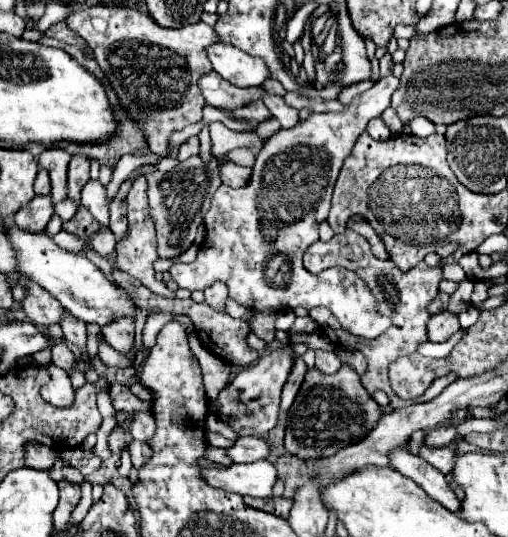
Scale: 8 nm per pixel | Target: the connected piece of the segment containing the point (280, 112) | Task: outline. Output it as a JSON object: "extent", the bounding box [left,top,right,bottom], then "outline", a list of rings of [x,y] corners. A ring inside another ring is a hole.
{"extent":[263,93,299,129],"outline":[[[265,93],[265,95],[263,95],[263,103],[265,103],[265,105],[267,105],[267,109],[271,111],[271,115],[281,123],[281,127],[283,127],[283,129],[293,127],[293,125],[299,121],[297,109],[293,109],[293,107],[289,107],[289,105],[285,105],[285,101],[283,101],[281,97]]]}

